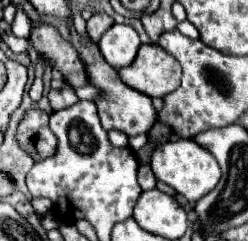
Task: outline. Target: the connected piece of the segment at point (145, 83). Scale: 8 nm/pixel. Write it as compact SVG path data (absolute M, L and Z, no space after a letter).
M142 44L134 62L120 68L118 76L150 98L164 98L180 86L180 64L160 46Z

